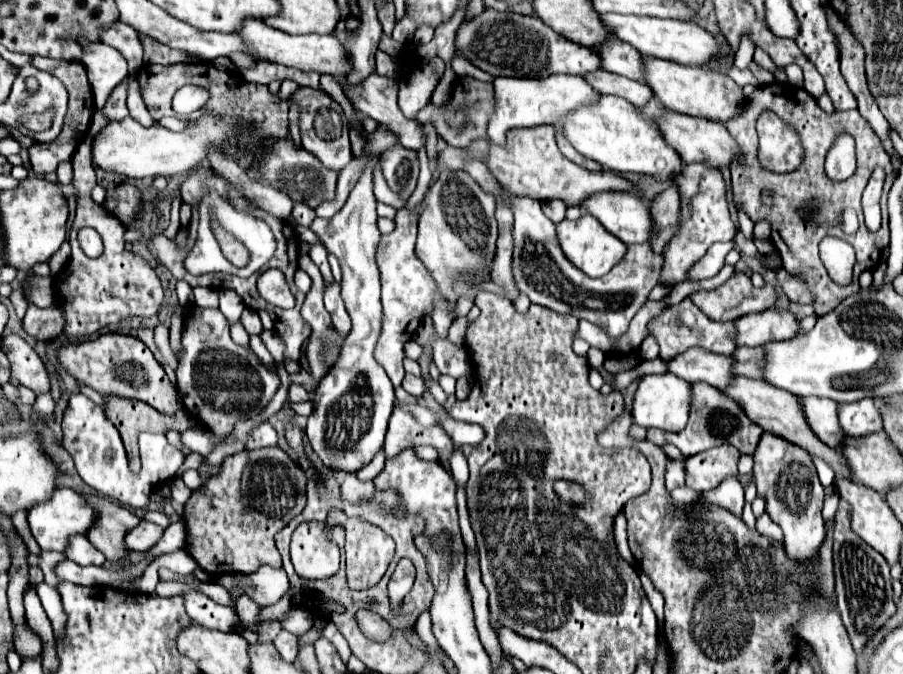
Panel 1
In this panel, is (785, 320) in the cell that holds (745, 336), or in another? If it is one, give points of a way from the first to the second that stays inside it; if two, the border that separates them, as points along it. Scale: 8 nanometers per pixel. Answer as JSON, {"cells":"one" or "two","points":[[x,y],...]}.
{"cells":"one","points":[[757,329]]}

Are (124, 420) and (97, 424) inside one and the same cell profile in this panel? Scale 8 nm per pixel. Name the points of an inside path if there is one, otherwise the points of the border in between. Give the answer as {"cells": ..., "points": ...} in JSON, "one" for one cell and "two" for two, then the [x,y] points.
{"cells":"two","points":[[104,408],[106,417],[120,432],[126,453],[128,454],[129,468],[134,473],[139,473],[141,470],[139,436],[144,433],[165,433]]}

